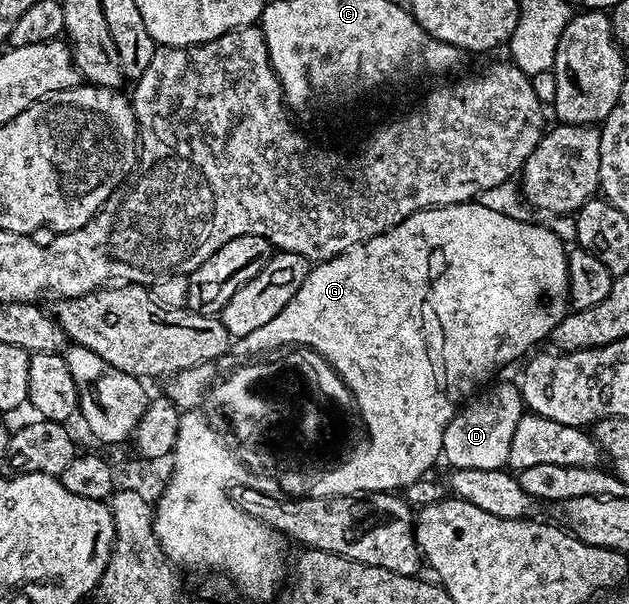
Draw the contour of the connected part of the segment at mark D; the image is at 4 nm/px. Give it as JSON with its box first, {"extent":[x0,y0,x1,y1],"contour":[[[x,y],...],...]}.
{"extent":[442,382,526,469],"contour":[[[515,382],[495,383],[473,394],[446,425],[442,437],[444,446],[442,459],[443,462],[449,463],[447,465],[449,468],[504,469],[508,467],[510,440],[514,437],[514,429],[525,415],[526,408],[524,399],[520,396],[520,388]]]}

